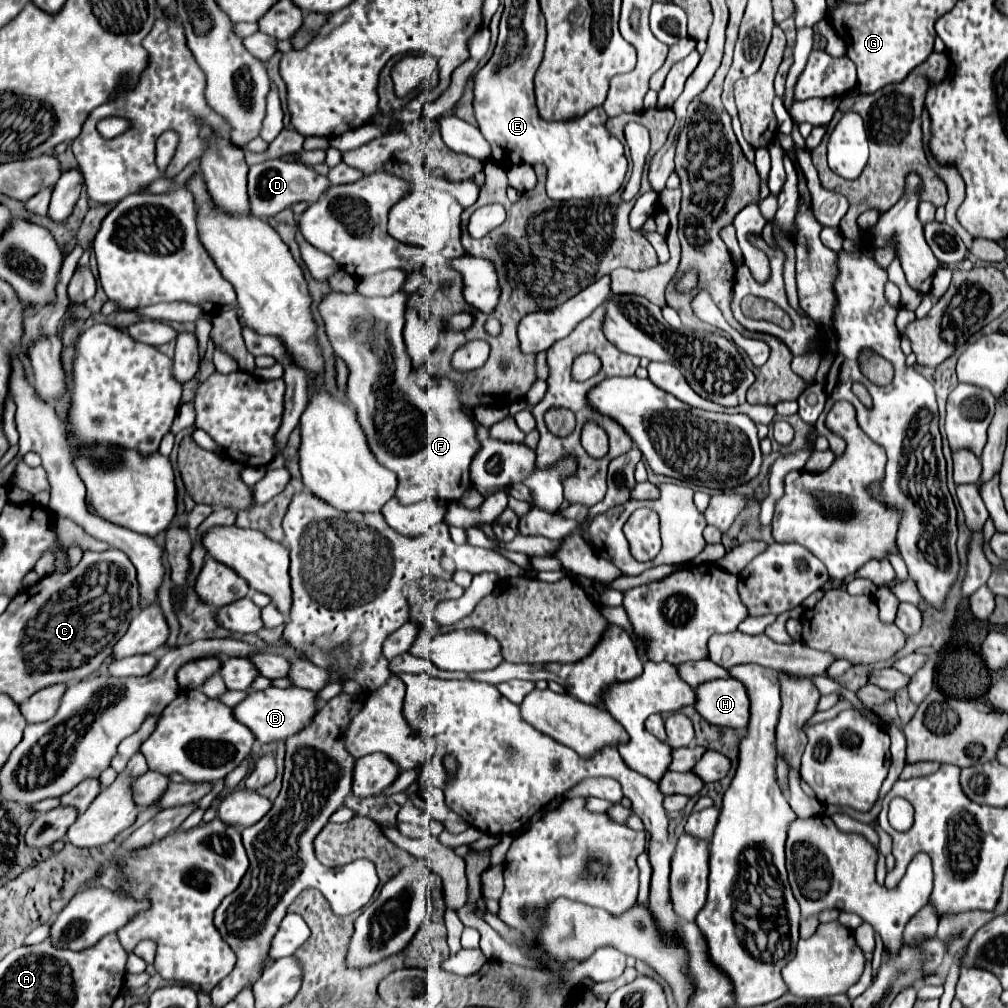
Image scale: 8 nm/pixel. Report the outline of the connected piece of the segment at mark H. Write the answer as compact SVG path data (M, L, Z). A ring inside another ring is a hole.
M714 679L702 683L696 695L696 709L706 721L732 729L746 729L750 699L746 687L736 679Z

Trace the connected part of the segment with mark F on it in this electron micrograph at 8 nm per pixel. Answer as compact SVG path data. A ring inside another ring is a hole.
M330 293L320 303L320 315L326 323L326 335L334 347L334 353L348 367L346 397L356 407L360 425L368 437L368 445L376 459L398 475L396 499L400 503L418 503L422 499L446 499L458 501L466 489L470 489L470 463L480 451L476 439L474 417L464 411L460 401L460 385L452 379L436 377L428 389L418 387L416 369L408 359L402 329L404 329L404 297L408 293L396 293L390 297L364 297L360 293Z

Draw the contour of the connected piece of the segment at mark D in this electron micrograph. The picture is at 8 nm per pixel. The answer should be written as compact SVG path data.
M280 159L252 165L248 173L248 195L250 195L252 215L262 217L262 219L274 217L276 213L280 213L282 209L298 201L314 203L316 199L320 199L320 195L324 195L324 191L328 191L328 187L330 187L328 177L318 175L312 167L302 165L302 163L286 163Z

